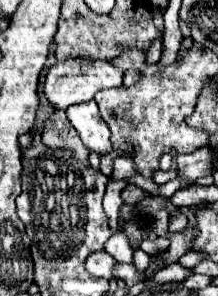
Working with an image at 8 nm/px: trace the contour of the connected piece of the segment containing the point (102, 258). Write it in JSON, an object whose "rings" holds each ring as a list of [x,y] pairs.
{"rings":[[[101,251],[101,253],[93,253],[93,255],[87,257],[85,268],[94,277],[111,279],[113,277],[113,269],[117,263],[109,253]]]}

